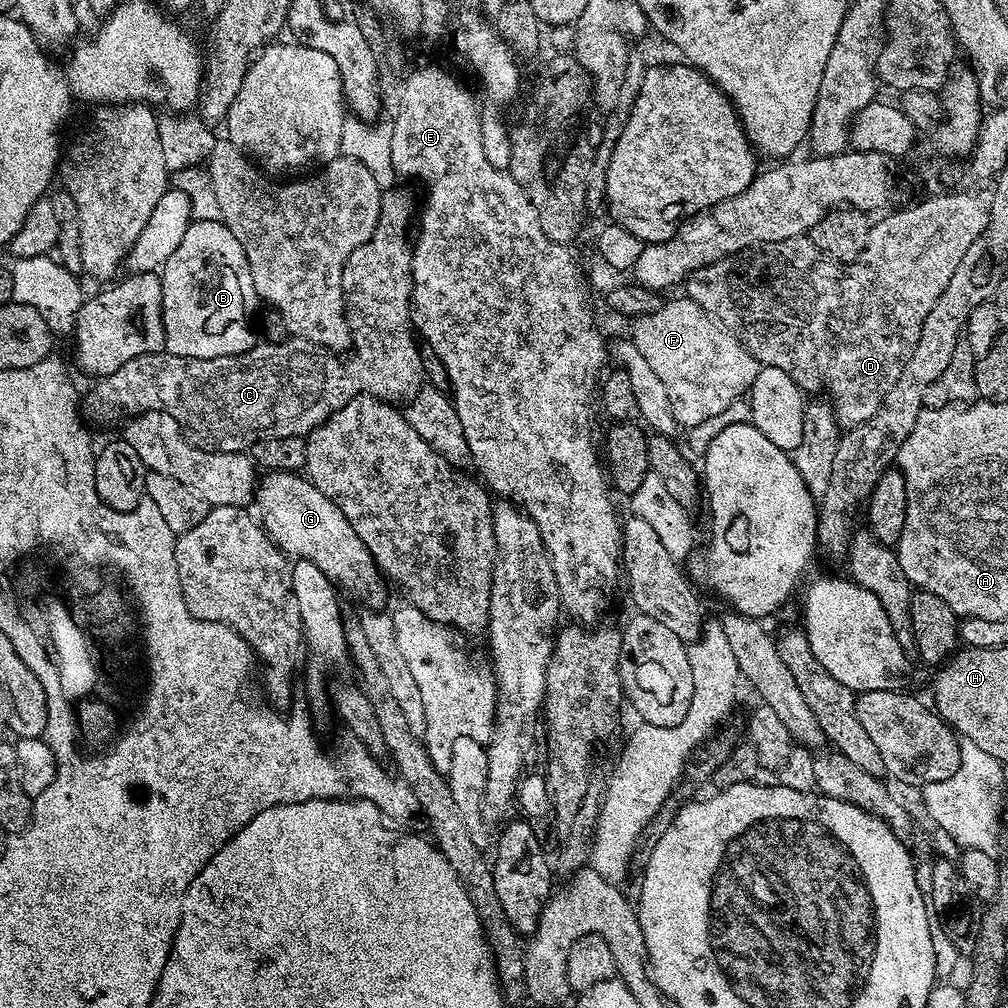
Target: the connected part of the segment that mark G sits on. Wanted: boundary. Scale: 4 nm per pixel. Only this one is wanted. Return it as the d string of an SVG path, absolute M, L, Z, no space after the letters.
M265 471L256 485L254 508L268 537L280 547L280 551L285 556L314 562L314 566L318 566L318 570L322 570L322 574L326 574L326 578L330 578L337 589L344 591L345 588L354 599L365 600L369 609L380 610L385 607L384 584L386 585L386 580L379 565L376 564L370 550L366 550L362 538L354 534L354 526L346 522L346 514L342 514L342 510L338 510L338 506L334 506L334 502L330 502L330 498L326 498L322 490L314 487L307 475L295 472Z

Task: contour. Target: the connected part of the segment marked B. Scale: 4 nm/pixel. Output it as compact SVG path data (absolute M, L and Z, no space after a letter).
M193 219L182 242L162 267L160 285L164 347L170 354L186 358L222 358L242 354L257 344L257 325L248 321L258 305L254 278L250 278L250 262L242 250L242 242L238 242L238 238L234 238L232 231L219 219Z

